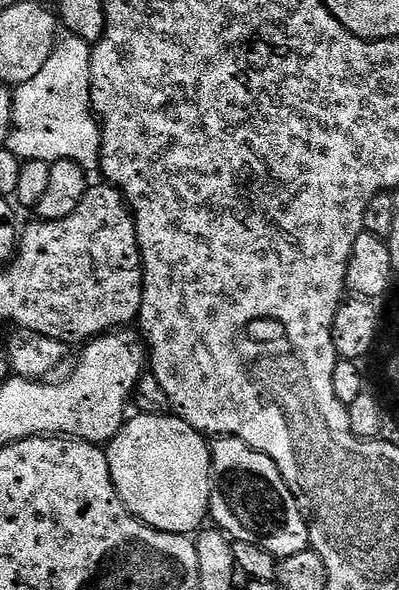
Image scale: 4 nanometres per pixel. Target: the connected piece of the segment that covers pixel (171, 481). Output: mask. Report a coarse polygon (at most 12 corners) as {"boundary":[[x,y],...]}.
{"boundary":[[134,414],[107,444],[148,527],[210,518],[211,447],[176,414]]}

